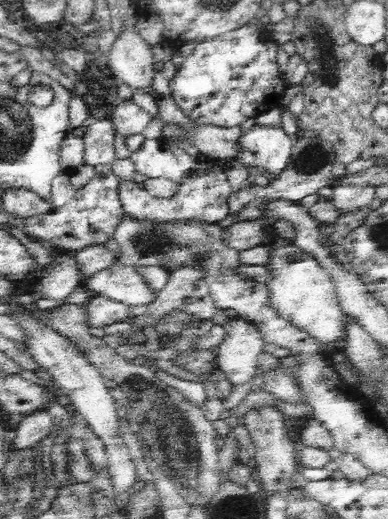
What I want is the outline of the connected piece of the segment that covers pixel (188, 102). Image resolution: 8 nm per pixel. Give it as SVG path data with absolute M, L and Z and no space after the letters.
M253 23L217 36L214 40L198 44L193 53L182 62L173 79L169 81L171 96L183 113L199 124L223 128L240 126L245 120L265 114L267 110L275 106L278 107L283 98L283 92L288 88L288 82L284 79L277 64L278 48L279 45L272 39L272 34Z

